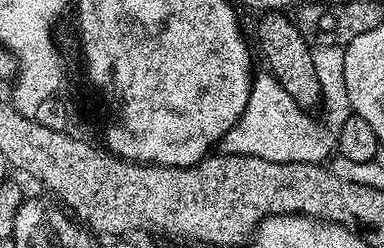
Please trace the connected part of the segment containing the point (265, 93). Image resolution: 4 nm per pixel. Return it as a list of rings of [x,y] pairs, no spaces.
[[[322,46],[312,54],[314,71],[318,71],[318,83],[324,109],[324,121],[328,129],[323,129],[312,118],[313,114],[303,109],[267,71],[257,72],[252,79],[249,103],[241,118],[234,123],[219,141],[219,148],[230,155],[246,155],[258,159],[270,159],[274,163],[310,163],[319,165],[333,156],[338,139],[338,130],[346,119],[353,116],[350,95],[346,92],[344,74],[344,51],[338,46]]]

